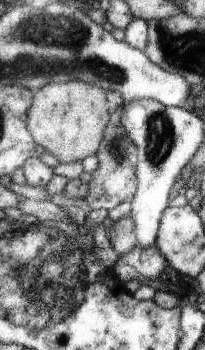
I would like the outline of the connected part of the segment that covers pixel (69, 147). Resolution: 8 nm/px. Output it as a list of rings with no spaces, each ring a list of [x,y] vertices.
[[[72,80],[46,85],[35,91],[28,125],[32,135],[46,152],[54,154],[60,163],[78,162],[96,155],[101,148],[102,134],[108,124],[106,91],[100,87]]]

